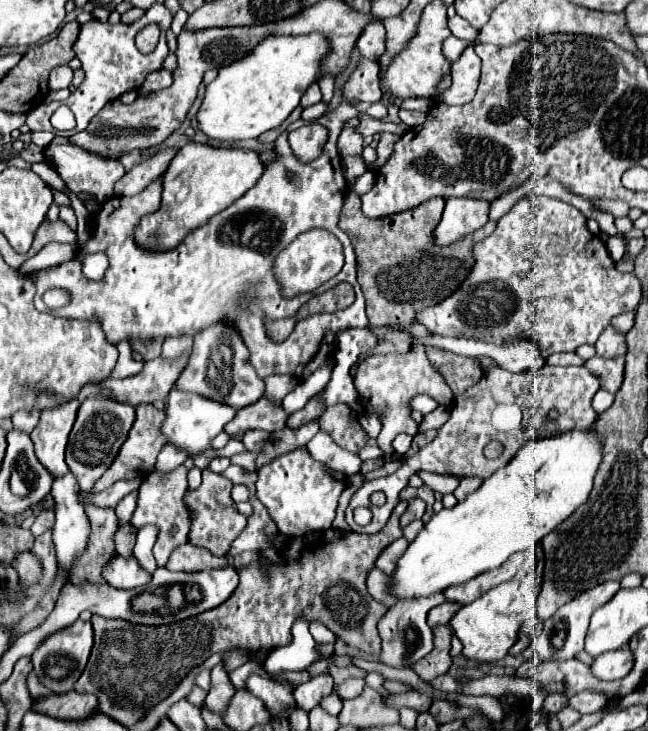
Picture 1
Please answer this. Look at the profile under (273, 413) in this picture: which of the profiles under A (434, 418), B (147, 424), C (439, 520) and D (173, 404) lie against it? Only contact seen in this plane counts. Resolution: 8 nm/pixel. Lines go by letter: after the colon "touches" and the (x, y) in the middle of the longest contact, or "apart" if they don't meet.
A: apart
B: apart
C: apart
D: touches (230, 420)

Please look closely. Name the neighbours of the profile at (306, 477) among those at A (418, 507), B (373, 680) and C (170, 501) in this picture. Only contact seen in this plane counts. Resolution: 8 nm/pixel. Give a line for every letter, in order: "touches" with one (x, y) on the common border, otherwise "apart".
A: apart
B: apart
C: apart

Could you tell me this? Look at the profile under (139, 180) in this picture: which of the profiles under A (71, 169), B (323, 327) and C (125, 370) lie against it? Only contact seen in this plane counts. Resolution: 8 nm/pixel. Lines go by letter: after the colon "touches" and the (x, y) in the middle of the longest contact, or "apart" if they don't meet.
A: touches (116, 182)
B: touches (142, 190)
C: apart

